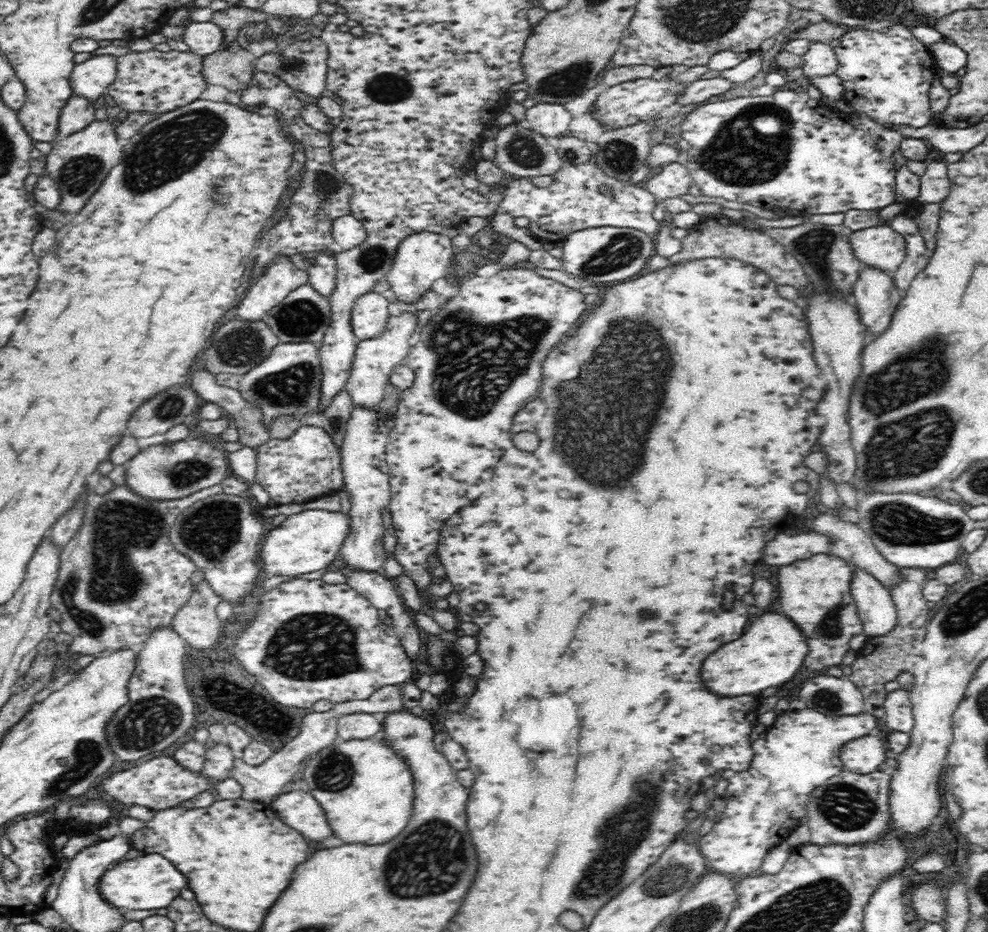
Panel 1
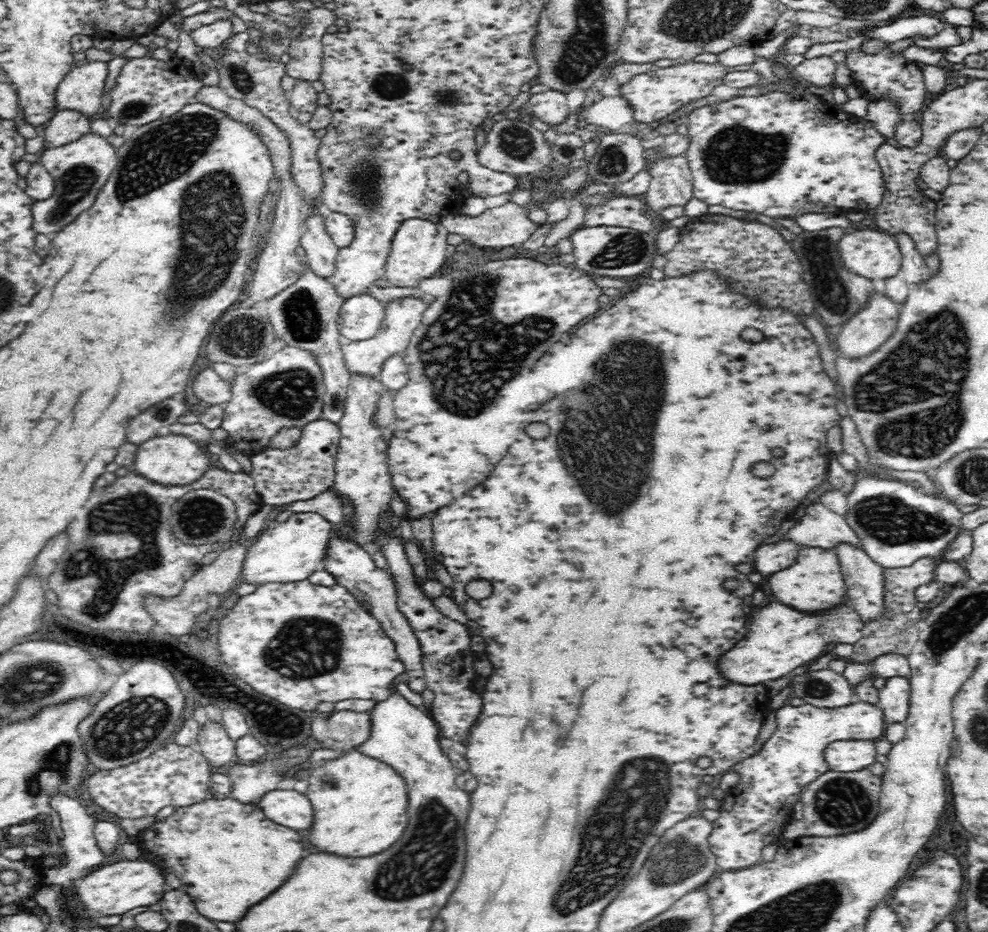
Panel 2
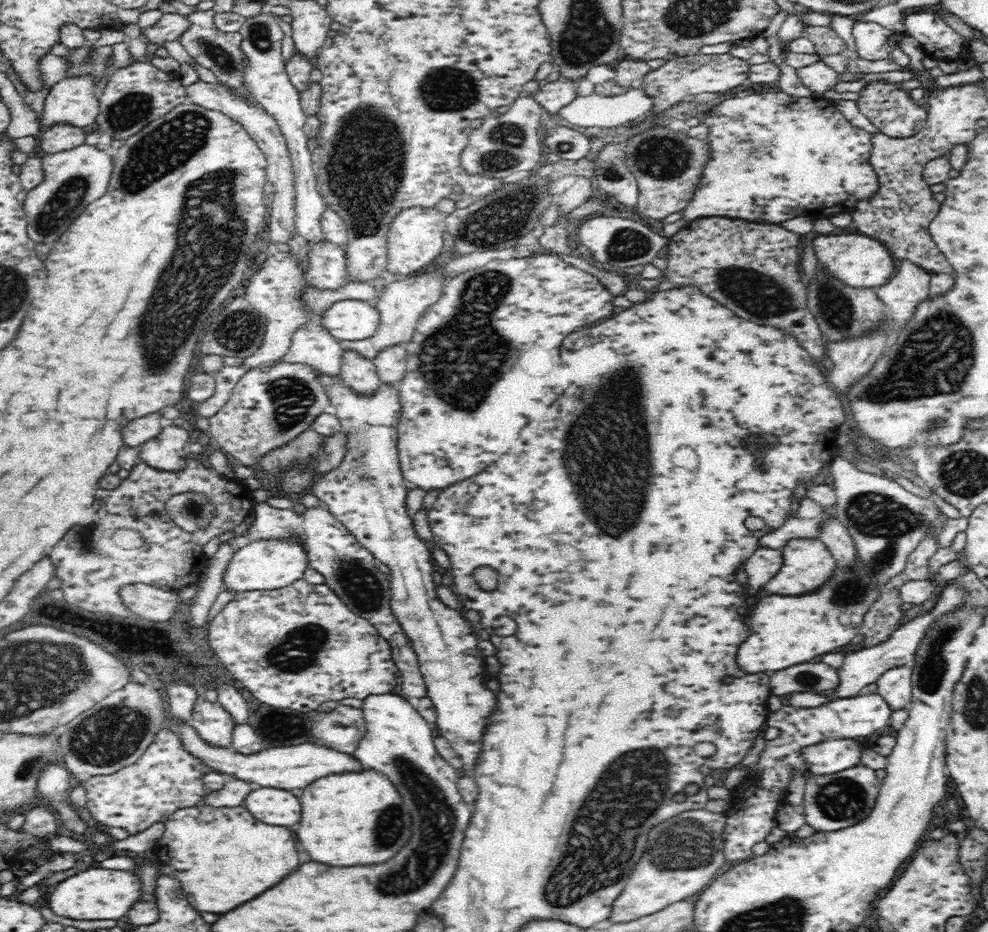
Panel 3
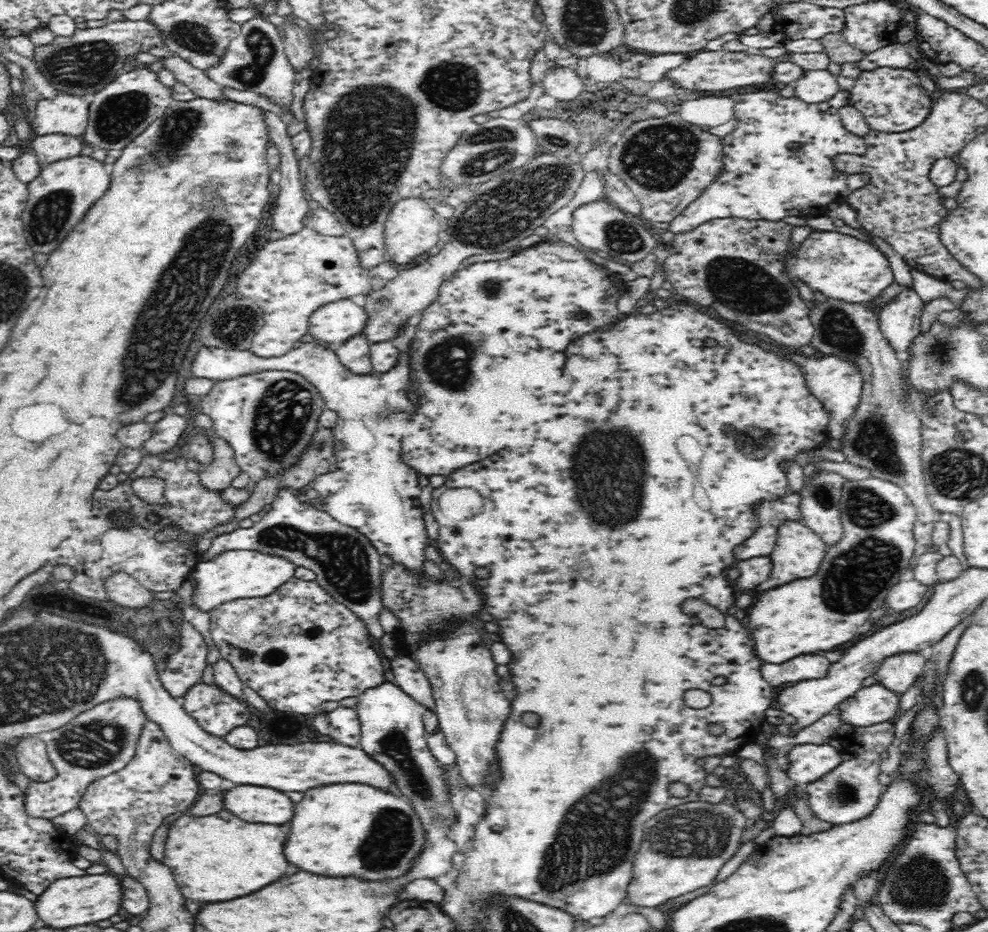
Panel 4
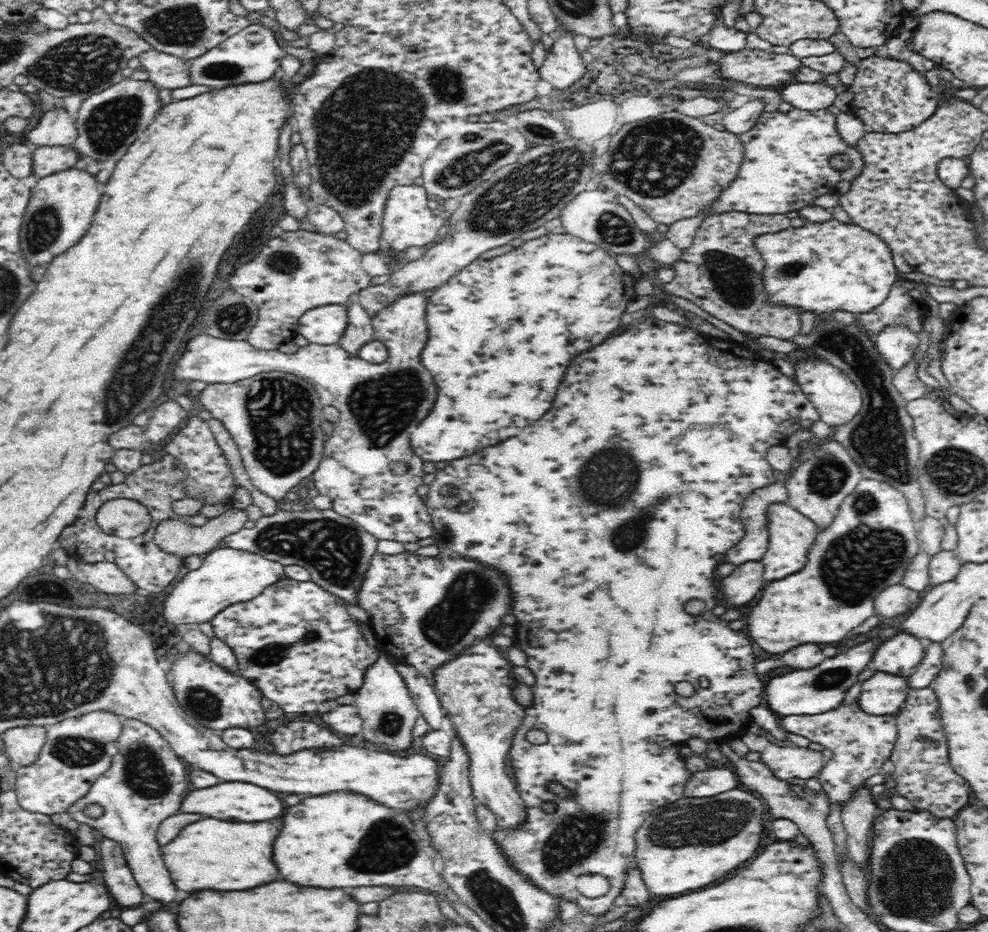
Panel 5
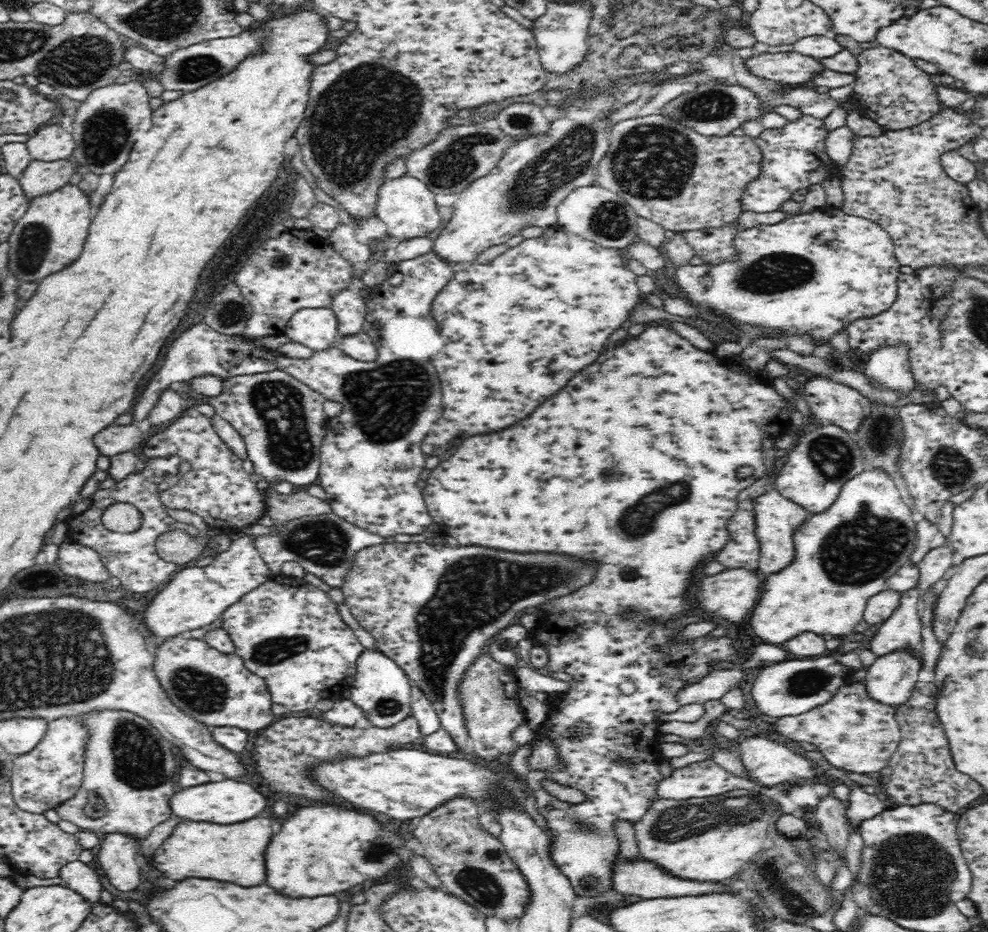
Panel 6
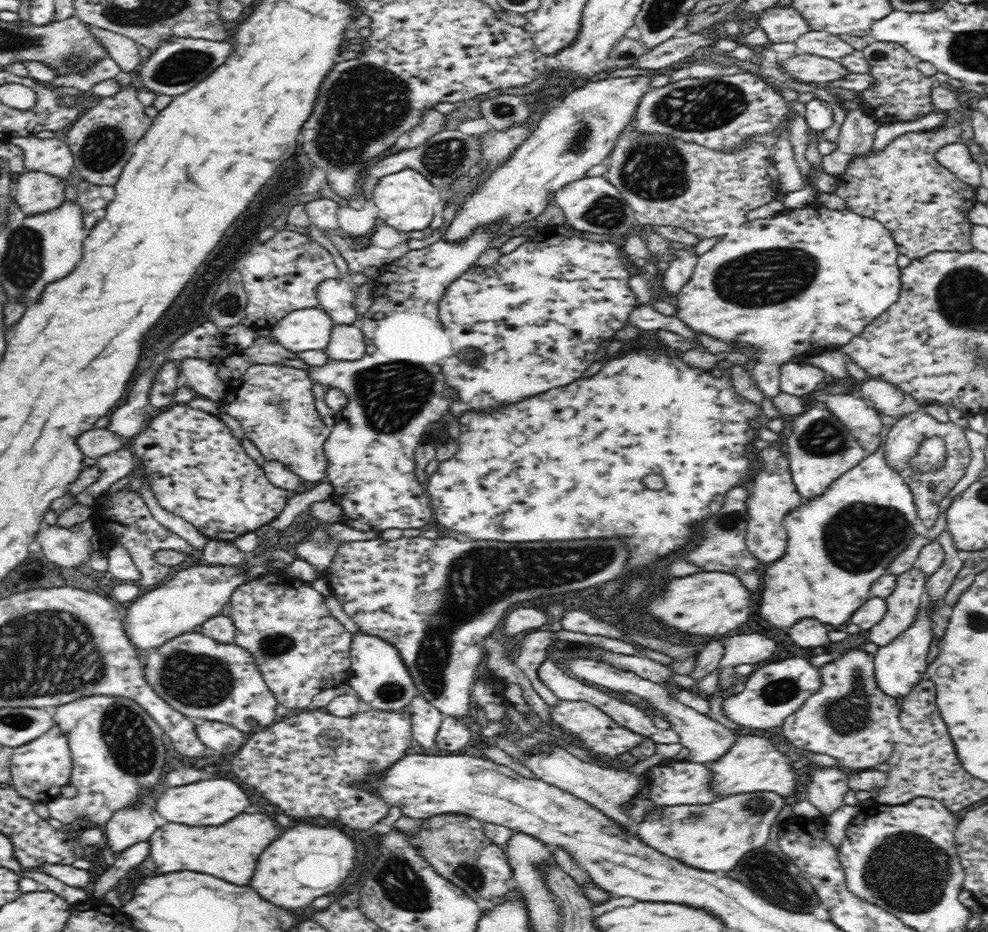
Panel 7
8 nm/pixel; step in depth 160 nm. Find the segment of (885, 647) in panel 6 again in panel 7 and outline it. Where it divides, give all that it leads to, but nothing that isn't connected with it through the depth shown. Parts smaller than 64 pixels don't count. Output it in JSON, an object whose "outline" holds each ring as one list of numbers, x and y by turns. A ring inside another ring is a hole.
{"outline":[[912,566,910,570,897,576,894,592,884,599,886,615,869,630,870,642,879,647,886,646,900,632,908,630,918,615,927,577,917,566]]}

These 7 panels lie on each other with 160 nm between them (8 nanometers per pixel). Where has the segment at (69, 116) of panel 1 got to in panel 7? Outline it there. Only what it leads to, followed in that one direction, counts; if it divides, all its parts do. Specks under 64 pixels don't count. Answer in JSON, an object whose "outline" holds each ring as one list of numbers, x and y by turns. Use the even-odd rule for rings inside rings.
{"outline":[[22,172,15,176,13,196,25,216,44,214,58,208,66,197,64,182,44,172]]}

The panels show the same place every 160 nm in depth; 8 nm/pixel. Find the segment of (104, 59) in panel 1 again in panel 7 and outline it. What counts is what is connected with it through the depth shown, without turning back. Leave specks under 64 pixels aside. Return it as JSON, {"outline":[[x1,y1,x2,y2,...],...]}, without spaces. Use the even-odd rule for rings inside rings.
{"outline":[[59,134,51,140,38,137,20,137,8,141,23,152,22,172,44,172,60,179,68,178,73,168,73,156]]}

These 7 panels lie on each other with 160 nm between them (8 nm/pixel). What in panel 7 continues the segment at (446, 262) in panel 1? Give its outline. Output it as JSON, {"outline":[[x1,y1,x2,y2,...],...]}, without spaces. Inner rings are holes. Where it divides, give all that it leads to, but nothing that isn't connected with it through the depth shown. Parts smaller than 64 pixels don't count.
{"outline":[[404,168,379,178,374,186,372,200,378,207,381,221,393,226,396,230,412,232,412,230,424,230,430,226,435,211,442,203,439,191,423,174,411,168]]}

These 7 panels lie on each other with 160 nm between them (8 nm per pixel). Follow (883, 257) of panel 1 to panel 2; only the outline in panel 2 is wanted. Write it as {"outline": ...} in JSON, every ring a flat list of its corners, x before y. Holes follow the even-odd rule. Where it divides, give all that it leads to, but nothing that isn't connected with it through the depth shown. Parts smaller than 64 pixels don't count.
{"outline":[[856,228,854,232,842,236,838,240,836,248,840,253,840,262,842,262,844,269,863,276,867,280,888,279,900,270,900,249,897,240,894,236,876,228]]}

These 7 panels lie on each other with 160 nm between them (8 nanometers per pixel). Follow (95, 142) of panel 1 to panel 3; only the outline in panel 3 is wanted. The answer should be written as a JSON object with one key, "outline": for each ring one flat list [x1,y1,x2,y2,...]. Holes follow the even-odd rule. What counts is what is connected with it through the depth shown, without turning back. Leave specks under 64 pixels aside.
{"outline":[[88,144,68,152,44,155,41,159,44,171,42,182,28,191,23,209,30,239,36,244,52,244,66,232,88,204,104,196,114,163,110,151,98,150]]}

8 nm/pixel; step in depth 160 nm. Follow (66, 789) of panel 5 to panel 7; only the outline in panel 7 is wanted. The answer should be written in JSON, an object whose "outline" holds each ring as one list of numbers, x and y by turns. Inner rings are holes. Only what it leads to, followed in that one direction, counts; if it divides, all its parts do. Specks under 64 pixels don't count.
{"outline":[[54,725,48,732,42,734,22,746,11,748,11,777,15,789,20,796,28,798,31,802,53,801,58,798,60,788,70,783,70,770,72,770,72,753,66,740,66,735,58,725]]}

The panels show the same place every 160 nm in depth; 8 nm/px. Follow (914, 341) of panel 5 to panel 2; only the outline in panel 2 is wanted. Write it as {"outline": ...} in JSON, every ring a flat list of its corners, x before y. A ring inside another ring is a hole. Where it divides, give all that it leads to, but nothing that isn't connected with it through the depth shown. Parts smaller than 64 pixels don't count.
{"outline":[[896,235,900,249,900,270,888,279,884,279,884,291,881,294,892,299,902,306,909,295,913,284,928,282,932,278,932,272,928,270,925,258,918,253,914,241,908,235]]}

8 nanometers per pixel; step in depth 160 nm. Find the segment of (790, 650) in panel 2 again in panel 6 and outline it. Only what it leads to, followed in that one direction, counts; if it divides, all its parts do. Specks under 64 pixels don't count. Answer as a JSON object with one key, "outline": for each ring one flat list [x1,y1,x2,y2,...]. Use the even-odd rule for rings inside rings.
{"outline":[[866,467,841,486,837,500,827,510,810,514,800,526,796,526,792,532,795,547,792,564,772,576,764,575,766,584,762,586,760,602,750,616,754,634,770,644,782,644,802,632,816,632,820,636,842,636,850,632,863,620,866,600,884,590,888,576,902,565,908,565,917,542,916,527,911,507,902,500,896,482,885,470]]}

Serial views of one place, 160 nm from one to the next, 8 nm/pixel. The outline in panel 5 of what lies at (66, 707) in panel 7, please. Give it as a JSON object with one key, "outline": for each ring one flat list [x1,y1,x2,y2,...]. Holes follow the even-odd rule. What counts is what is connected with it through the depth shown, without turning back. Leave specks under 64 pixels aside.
{"outline":[[125,718,122,728,120,728,120,736,114,741,116,741,118,752,112,756,110,768,106,768,106,772,94,780,94,784,90,786,86,796,72,804,66,813,78,824,86,824,94,830,99,830,102,836,121,844,128,866,132,869,134,878,143,893,150,896,152,900,170,904,176,898,176,886,174,886,174,881,164,864,156,832,163,820,180,812,180,802,187,795,186,792,190,791,186,784,186,768,164,737,141,720],[92,802,102,804,102,808,104,808,104,814,98,820,84,816,84,808]]}

